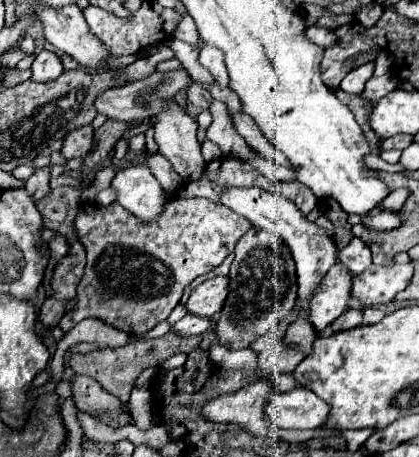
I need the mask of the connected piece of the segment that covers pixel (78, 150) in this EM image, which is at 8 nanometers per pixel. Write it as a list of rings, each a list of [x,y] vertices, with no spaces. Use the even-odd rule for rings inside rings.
[[[90,125],[86,127],[78,127],[76,131],[70,131],[64,137],[64,145],[62,145],[62,157],[72,159],[72,157],[82,157],[90,151],[92,147],[92,135],[94,129]]]

